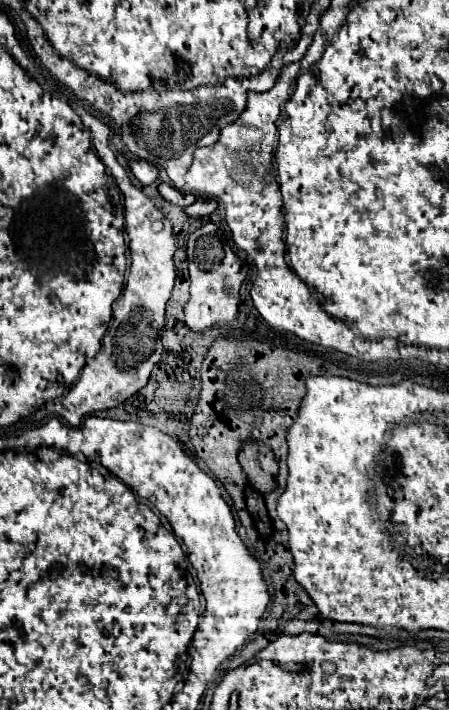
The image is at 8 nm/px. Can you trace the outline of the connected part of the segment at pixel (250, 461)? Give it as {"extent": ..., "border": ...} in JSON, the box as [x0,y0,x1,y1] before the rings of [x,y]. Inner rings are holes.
{"extent":[240,443,278,493],"border":[[[262,443],[244,445],[244,453],[240,453],[240,465],[248,477],[248,483],[260,493],[272,493],[276,489],[278,465],[274,461],[272,451]]]}

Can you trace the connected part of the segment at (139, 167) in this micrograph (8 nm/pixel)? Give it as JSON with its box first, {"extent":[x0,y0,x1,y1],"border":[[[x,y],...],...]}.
{"extent":[130,161,158,185],"border":[[[130,161],[130,171],[142,185],[150,185],[158,179],[158,167],[146,161]]]}

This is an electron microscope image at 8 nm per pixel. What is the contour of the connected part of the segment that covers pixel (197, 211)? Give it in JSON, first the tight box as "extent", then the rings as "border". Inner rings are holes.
{"extent":[186,199,216,217],"border":[[[198,199],[194,205],[190,205],[186,209],[186,213],[190,217],[208,217],[210,213],[214,213],[216,209],[216,201],[214,199]]]}

